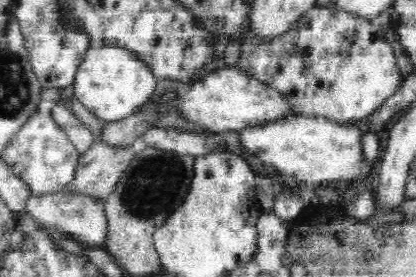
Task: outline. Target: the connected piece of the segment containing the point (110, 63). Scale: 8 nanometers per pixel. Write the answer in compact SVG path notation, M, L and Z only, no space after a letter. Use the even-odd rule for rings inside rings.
M117 44L89 47L82 63L79 65L72 89L74 97L86 109L90 110L96 117L99 117L103 124L126 119L129 115L138 112L149 101L157 89L157 79L150 65L140 59L136 50L126 49L125 46Z

